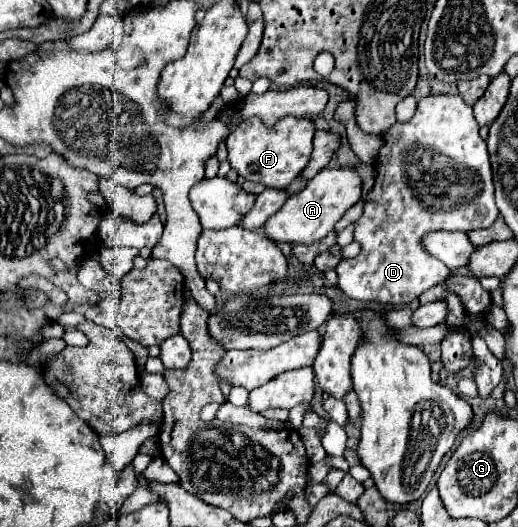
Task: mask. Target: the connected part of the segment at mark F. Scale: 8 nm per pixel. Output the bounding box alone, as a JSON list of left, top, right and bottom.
[226,115,316,189]

